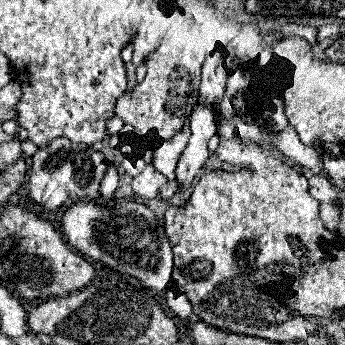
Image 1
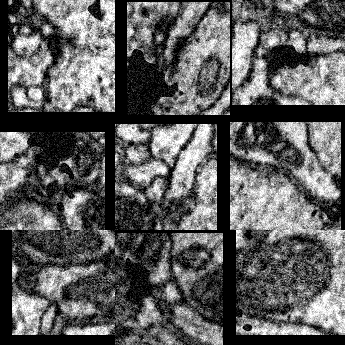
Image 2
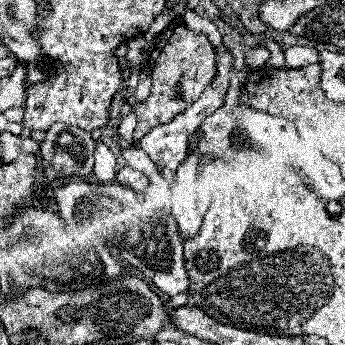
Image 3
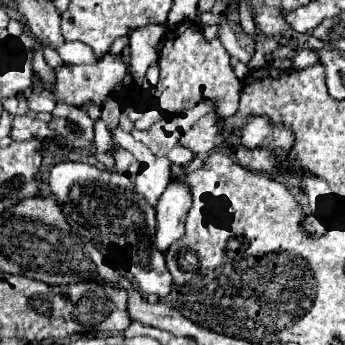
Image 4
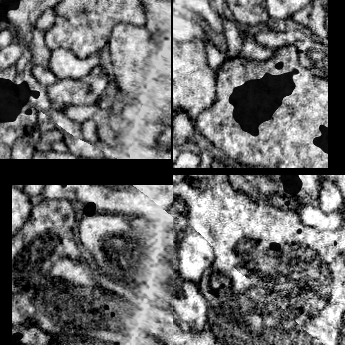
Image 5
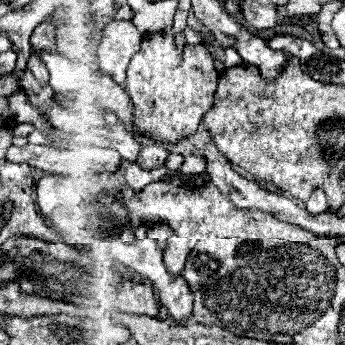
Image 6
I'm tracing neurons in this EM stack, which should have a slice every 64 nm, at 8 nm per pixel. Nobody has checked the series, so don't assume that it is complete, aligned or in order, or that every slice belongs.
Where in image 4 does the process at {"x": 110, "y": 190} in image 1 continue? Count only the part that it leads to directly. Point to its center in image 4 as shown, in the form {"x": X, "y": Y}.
{"x": 103, "y": 140}

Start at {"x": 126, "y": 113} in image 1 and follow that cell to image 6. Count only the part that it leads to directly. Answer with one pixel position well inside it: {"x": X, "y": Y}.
{"x": 172, "y": 91}

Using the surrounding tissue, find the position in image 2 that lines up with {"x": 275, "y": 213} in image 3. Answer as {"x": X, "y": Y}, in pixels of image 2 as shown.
{"x": 270, "y": 218}

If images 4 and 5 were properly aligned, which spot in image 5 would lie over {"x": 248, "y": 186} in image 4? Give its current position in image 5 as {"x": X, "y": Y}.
{"x": 250, "y": 182}

